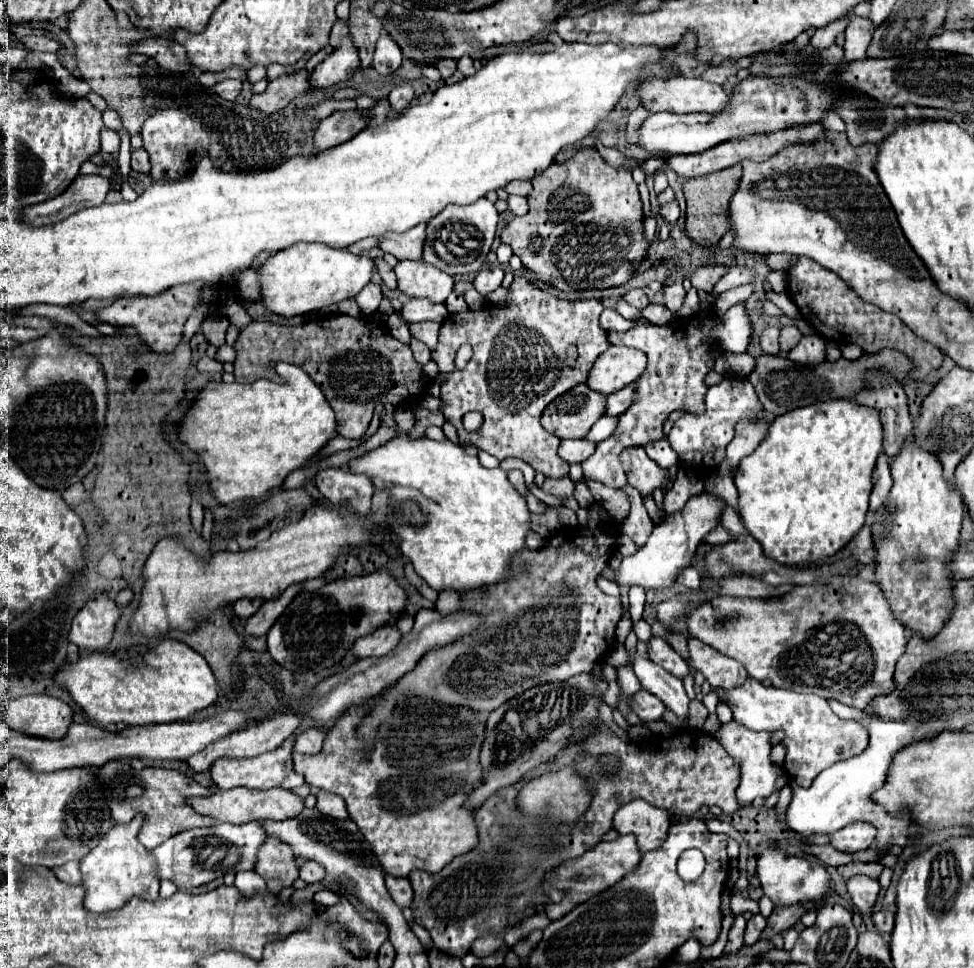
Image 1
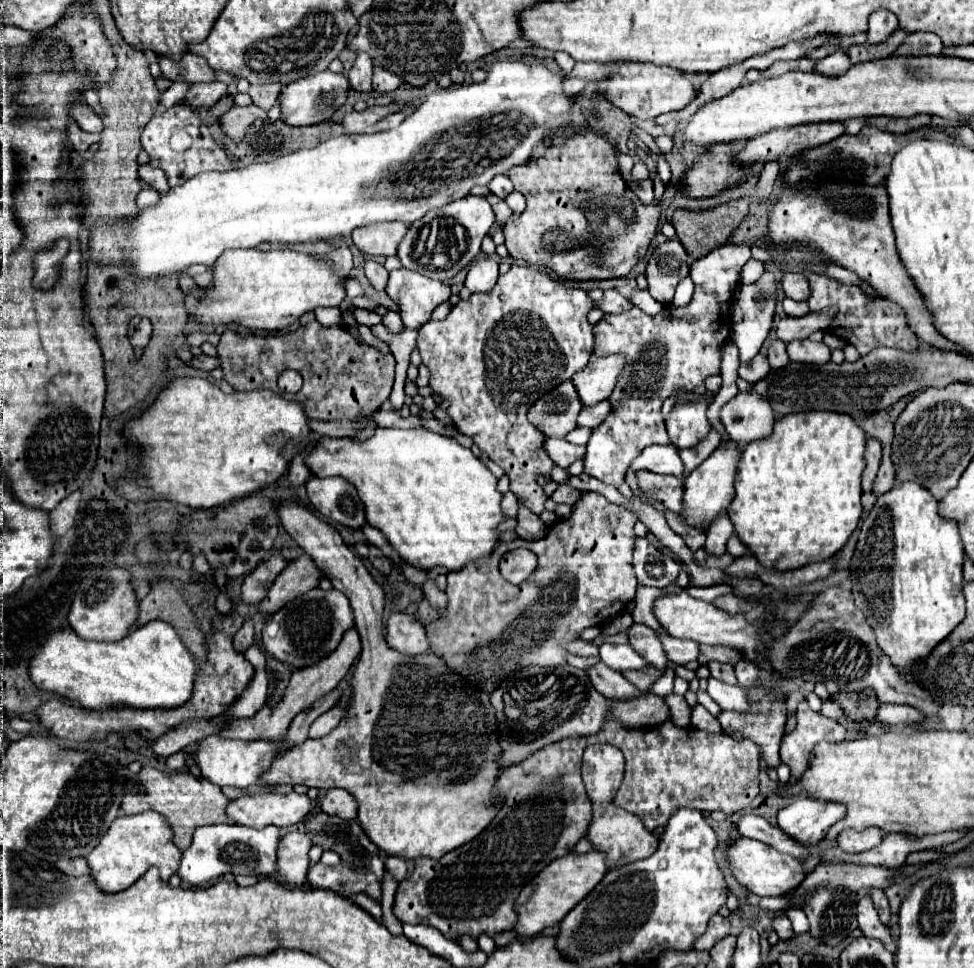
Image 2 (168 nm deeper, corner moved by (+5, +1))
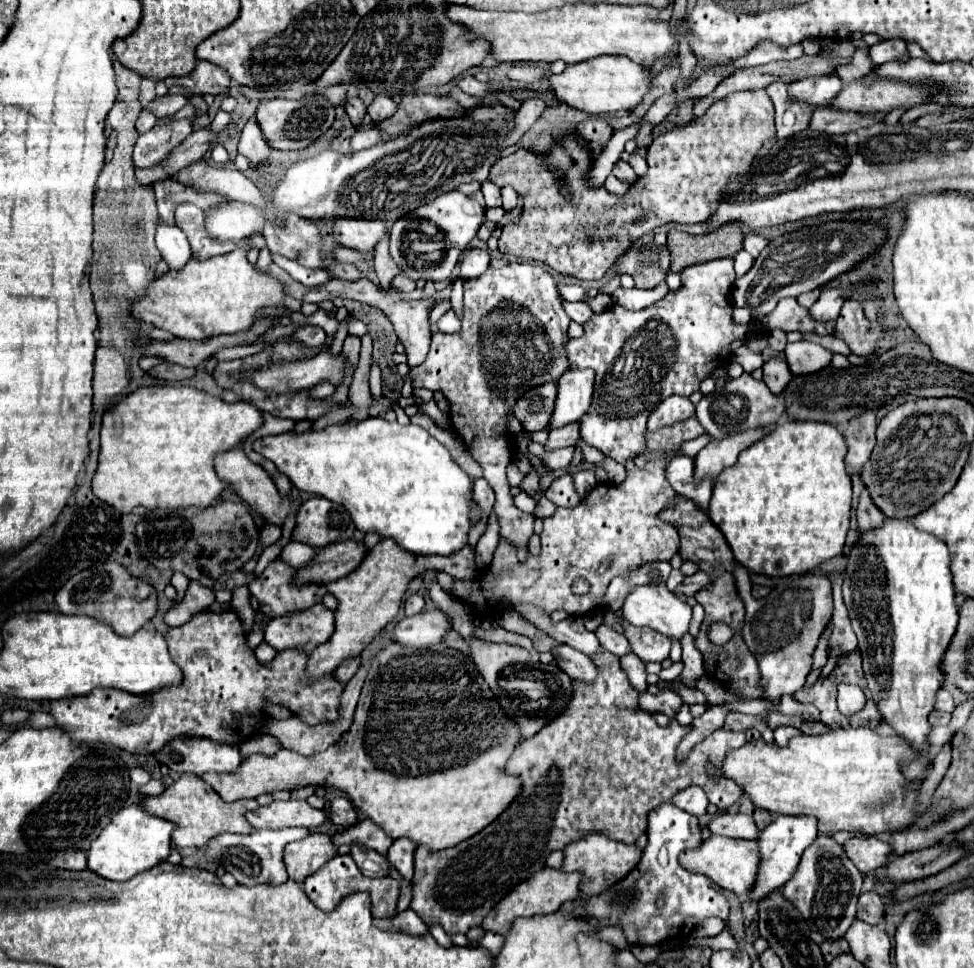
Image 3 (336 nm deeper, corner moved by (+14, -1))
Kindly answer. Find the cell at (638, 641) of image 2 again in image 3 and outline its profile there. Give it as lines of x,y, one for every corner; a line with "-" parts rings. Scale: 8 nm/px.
601,624
601,626
595,630
595,634
597,634
597,638
601,638
601,646
605,646
605,650
613,652
615,656
621,658
621,656
625,656
625,654
631,652
629,640
625,638
625,634
621,634
621,632
605,626
605,624

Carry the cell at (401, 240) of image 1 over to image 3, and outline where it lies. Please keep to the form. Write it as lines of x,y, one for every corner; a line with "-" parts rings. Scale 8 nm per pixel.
335,218
333,236
335,240
351,250
371,252
379,240
387,234
387,226
381,220
357,220
357,218

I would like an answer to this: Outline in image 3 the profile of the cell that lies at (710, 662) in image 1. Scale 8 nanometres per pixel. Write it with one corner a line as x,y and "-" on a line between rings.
610,609
604,613
603,623
610,627
621,625
625,636
631,642
633,654
637,654
643,662
663,662
665,658
669,658
669,652
671,652
671,638
669,636
659,634
649,628
631,626
622,616
617,618
616,613

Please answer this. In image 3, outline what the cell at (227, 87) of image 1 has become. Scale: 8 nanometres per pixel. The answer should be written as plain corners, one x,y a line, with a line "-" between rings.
165,94
165,96
157,96
153,102
149,102
149,110
153,110
157,116
165,116
165,114
175,114
177,110
181,110
185,104
189,104
189,98
185,94

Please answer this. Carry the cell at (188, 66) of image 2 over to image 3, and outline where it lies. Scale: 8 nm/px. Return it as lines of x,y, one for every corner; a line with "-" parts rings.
199,60
193,68
193,74
175,78
175,84
183,86
189,94
219,94
227,86
231,86
231,78
225,76
225,70
221,70
215,64
209,64
205,60

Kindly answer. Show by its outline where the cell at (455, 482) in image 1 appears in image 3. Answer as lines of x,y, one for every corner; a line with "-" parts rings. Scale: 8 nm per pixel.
367,418
355,426
327,426
319,432
303,432
303,434
295,434
295,432
287,432
287,434
277,434
277,436
263,436
259,440
253,442
253,450
259,452
261,456
265,456
267,460
271,460
283,474
289,476
289,480
303,492
309,492
309,494
321,494
333,502
341,502
355,526
361,530
361,532
379,532
381,538
391,538
395,540
403,550
411,552
411,554
417,554
417,556
453,556
457,554
465,544
467,544
467,532
471,530
471,514
473,514
473,478
453,460
451,452
439,442
435,440
433,436
427,434
427,430
423,430
421,426
415,426
415,424
407,424
407,426
401,426
397,422
385,422
383,418

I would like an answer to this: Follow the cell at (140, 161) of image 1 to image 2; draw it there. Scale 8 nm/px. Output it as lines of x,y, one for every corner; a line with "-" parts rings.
150,164
140,166
140,176
142,176
142,180
144,180
148,186
152,186
154,190
158,190
160,194
170,190
168,180
166,180
166,174
164,174
162,170
158,170
158,168
154,168
154,166
150,166

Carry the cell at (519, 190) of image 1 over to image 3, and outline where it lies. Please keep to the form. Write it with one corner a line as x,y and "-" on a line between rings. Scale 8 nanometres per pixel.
487,180
487,182
481,184
481,192
483,192
485,202
487,202
489,208
491,208
491,206
501,206
501,192
499,192
499,186
495,186
491,180

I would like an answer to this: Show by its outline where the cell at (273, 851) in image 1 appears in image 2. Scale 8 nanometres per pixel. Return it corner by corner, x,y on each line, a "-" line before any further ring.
296,830
296,832
286,834
278,846
278,870
268,878
280,880
292,886
302,886
306,880
306,872
308,872
310,848
312,844
306,832

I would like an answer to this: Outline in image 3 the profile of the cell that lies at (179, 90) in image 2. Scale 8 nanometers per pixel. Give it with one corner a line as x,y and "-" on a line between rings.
145,108
145,110
139,114
139,120
137,120
137,130
143,134
143,132
151,130
151,128
155,126
155,122
157,122
157,116

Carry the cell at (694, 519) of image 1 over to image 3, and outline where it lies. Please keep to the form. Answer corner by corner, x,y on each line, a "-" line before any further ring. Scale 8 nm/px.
747,430
745,434
733,434
733,438
711,440
697,456
695,456
695,480
711,480
737,464
737,456
741,450
751,446
755,440
763,438
769,430

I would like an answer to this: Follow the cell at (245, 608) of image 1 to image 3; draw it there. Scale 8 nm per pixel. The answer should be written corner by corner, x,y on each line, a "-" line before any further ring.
273,560
251,584
249,592
259,602
261,610
269,616
289,614
289,610
301,610
305,606
321,602
327,594
323,584
307,584
303,588
291,586
295,568
281,560

